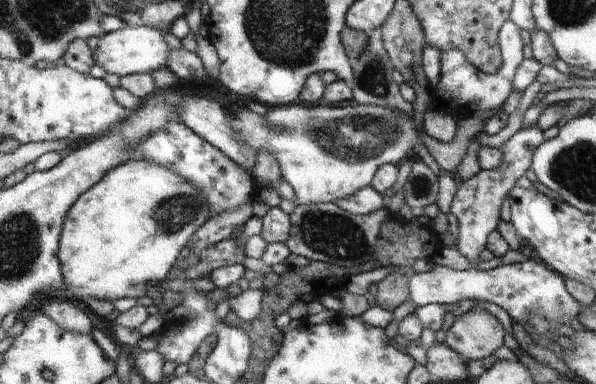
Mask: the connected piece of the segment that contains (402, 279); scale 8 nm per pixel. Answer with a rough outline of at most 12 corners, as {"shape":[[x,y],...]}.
{"shape":[[396,271],[378,283],[375,299],[393,311],[410,301],[408,277]]}

